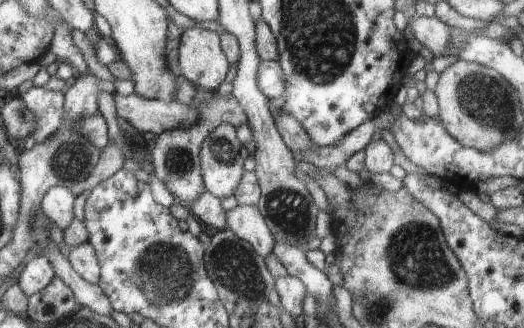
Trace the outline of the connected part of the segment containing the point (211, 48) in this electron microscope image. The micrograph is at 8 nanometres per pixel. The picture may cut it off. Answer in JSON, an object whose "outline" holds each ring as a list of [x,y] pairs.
{"outline":[[[201,27],[185,29],[177,53],[180,76],[204,91],[216,91],[229,71],[221,45],[218,33]]]}

